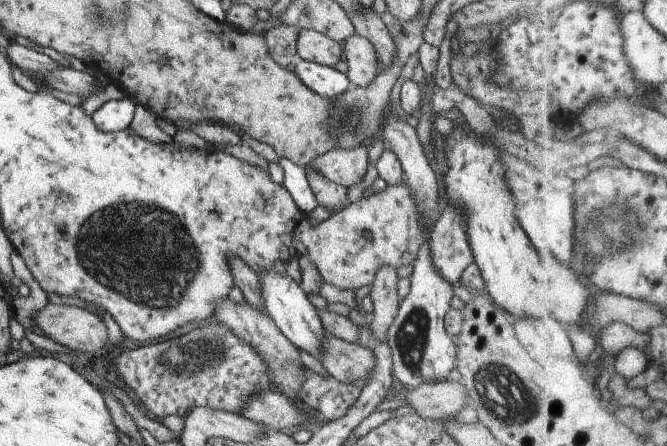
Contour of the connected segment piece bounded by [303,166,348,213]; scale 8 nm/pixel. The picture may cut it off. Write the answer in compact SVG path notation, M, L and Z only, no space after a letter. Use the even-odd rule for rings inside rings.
M308 166L303 167L306 180L311 193L318 206L324 207L329 211L339 211L348 202L347 188L342 185L330 182L318 173L311 171Z

